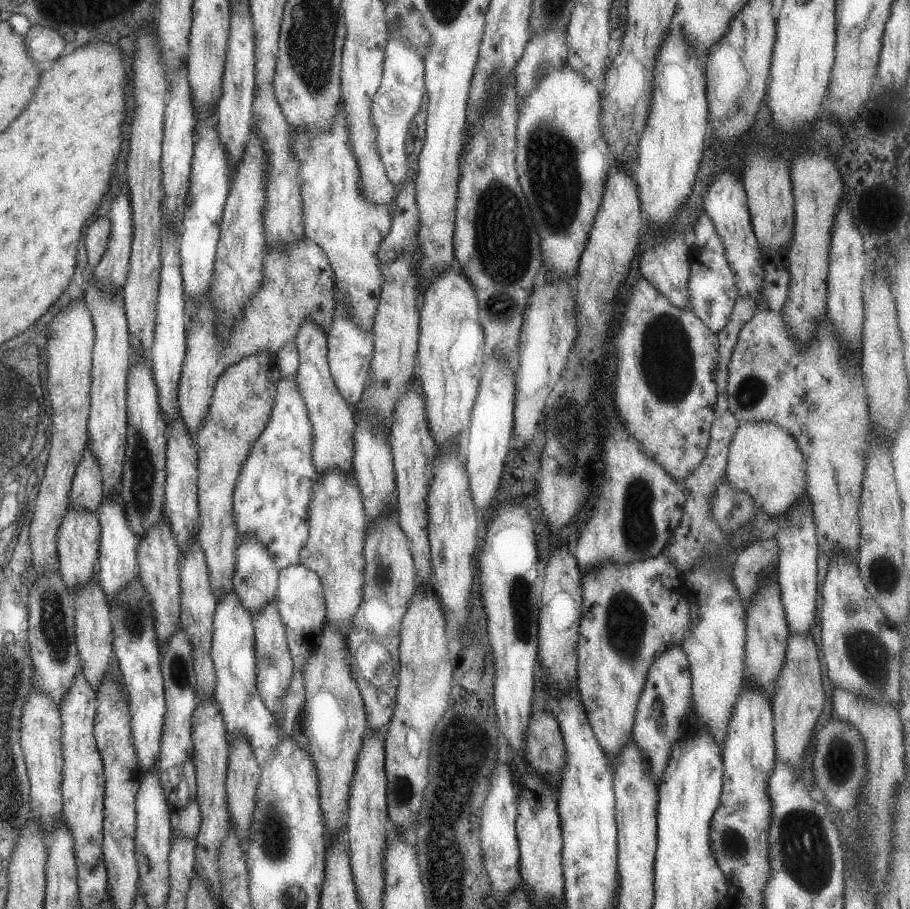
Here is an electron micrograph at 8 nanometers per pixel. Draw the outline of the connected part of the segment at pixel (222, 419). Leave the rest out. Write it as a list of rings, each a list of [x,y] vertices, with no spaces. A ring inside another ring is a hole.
[[[267,351],[244,356],[232,365],[227,365],[217,377],[213,385],[213,392],[209,403],[207,416],[201,426],[194,433],[193,438],[197,445],[197,504],[199,530],[196,533],[200,549],[203,551],[208,570],[211,592],[216,600],[232,590],[232,576],[235,564],[235,547],[239,541],[238,532],[232,519],[232,492],[237,475],[257,440],[259,433],[268,424],[273,406],[276,384],[281,378],[276,364],[276,355]]]

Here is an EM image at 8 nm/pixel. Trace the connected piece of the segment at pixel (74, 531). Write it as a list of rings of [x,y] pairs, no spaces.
[[[69,505],[57,526],[55,546],[61,580],[71,591],[73,588],[81,588],[95,575],[99,536],[100,528],[96,514],[87,512],[85,508],[73,508]]]

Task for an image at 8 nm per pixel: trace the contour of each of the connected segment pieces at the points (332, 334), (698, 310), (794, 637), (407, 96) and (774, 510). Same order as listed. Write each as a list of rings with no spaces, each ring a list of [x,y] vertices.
[[[335,292],[334,315],[327,330],[328,341],[328,367],[331,378],[339,391],[341,398],[353,407],[361,396],[368,368],[370,367],[373,345],[372,332],[369,333],[359,330],[359,327],[348,318],[346,310],[348,304],[344,300],[344,295]]]
[[[705,212],[697,218],[693,236],[695,236],[695,251],[690,258],[690,277],[687,281],[688,310],[716,334],[727,322],[734,300],[737,298],[734,276],[728,267],[724,248]]]
[[[791,633],[786,640],[784,661],[779,669],[774,694],[769,697],[773,716],[773,739],[775,744],[775,759],[797,772],[797,764],[801,763],[805,748],[807,748],[811,732],[813,732],[817,718],[823,718],[827,714],[825,710],[825,696],[821,689],[821,668],[819,656],[813,638],[807,634]]]
[[[389,37],[386,39],[384,50],[384,61],[382,64],[382,75],[380,85],[375,91],[370,107],[370,118],[376,129],[375,145],[376,150],[383,164],[387,179],[391,185],[398,185],[407,180],[409,175],[409,164],[405,156],[405,137],[410,121],[415,116],[421,106],[424,90],[424,62],[420,56],[410,46],[404,44],[402,37]]]
[[[761,422],[738,425],[739,428],[735,431],[733,440],[731,439],[731,446],[729,445],[729,456],[726,458],[726,481],[736,491],[749,492],[749,486],[759,488],[761,492],[757,492],[755,498],[765,500],[769,496],[769,502],[755,502],[756,507],[770,517],[783,514],[800,496],[805,495],[806,464],[801,451],[794,438],[776,424]]]

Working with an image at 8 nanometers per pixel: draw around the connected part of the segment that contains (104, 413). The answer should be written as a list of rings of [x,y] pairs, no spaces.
[[[91,278],[91,286],[82,298],[89,308],[93,320],[95,340],[92,346],[91,386],[89,388],[89,420],[86,430],[89,438],[89,450],[99,462],[101,478],[103,478],[102,495],[115,494],[120,490],[120,477],[125,449],[125,432],[127,412],[125,404],[125,378],[129,365],[129,334],[127,334],[127,318],[123,292],[107,292],[103,290],[95,278]]]

